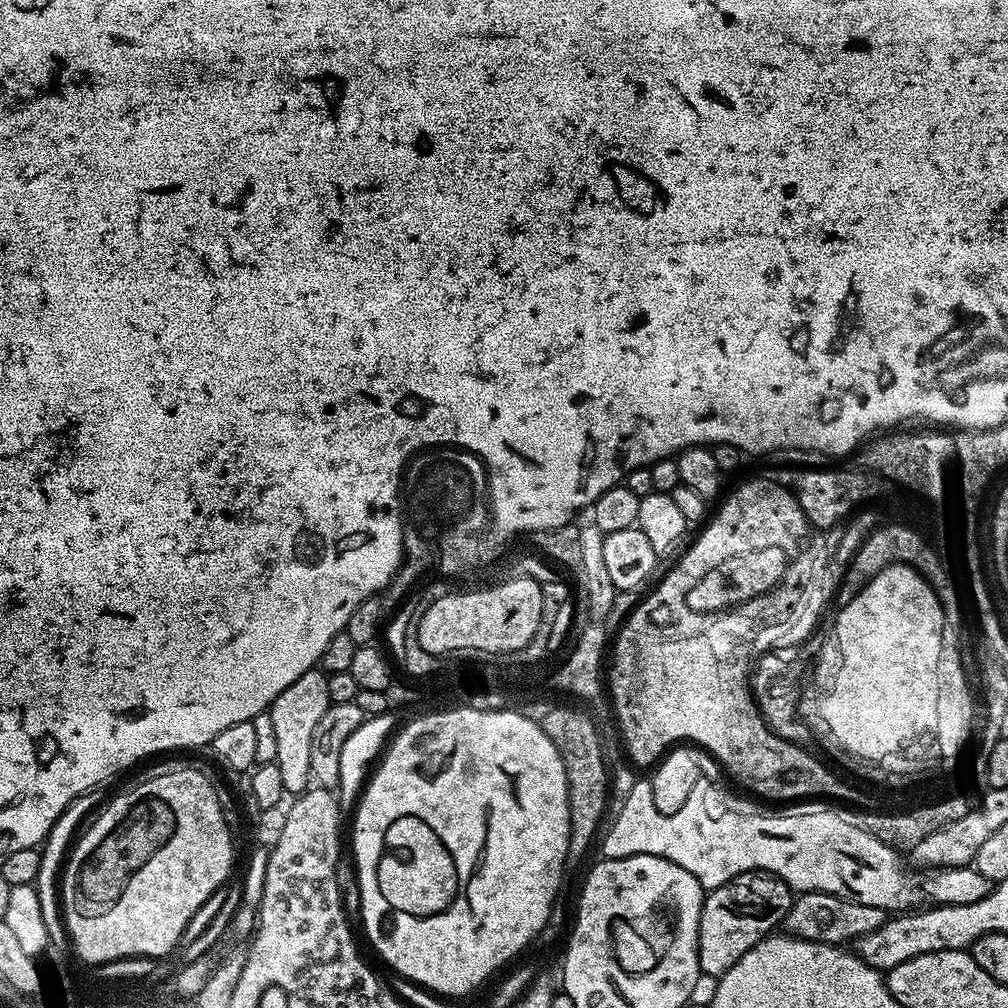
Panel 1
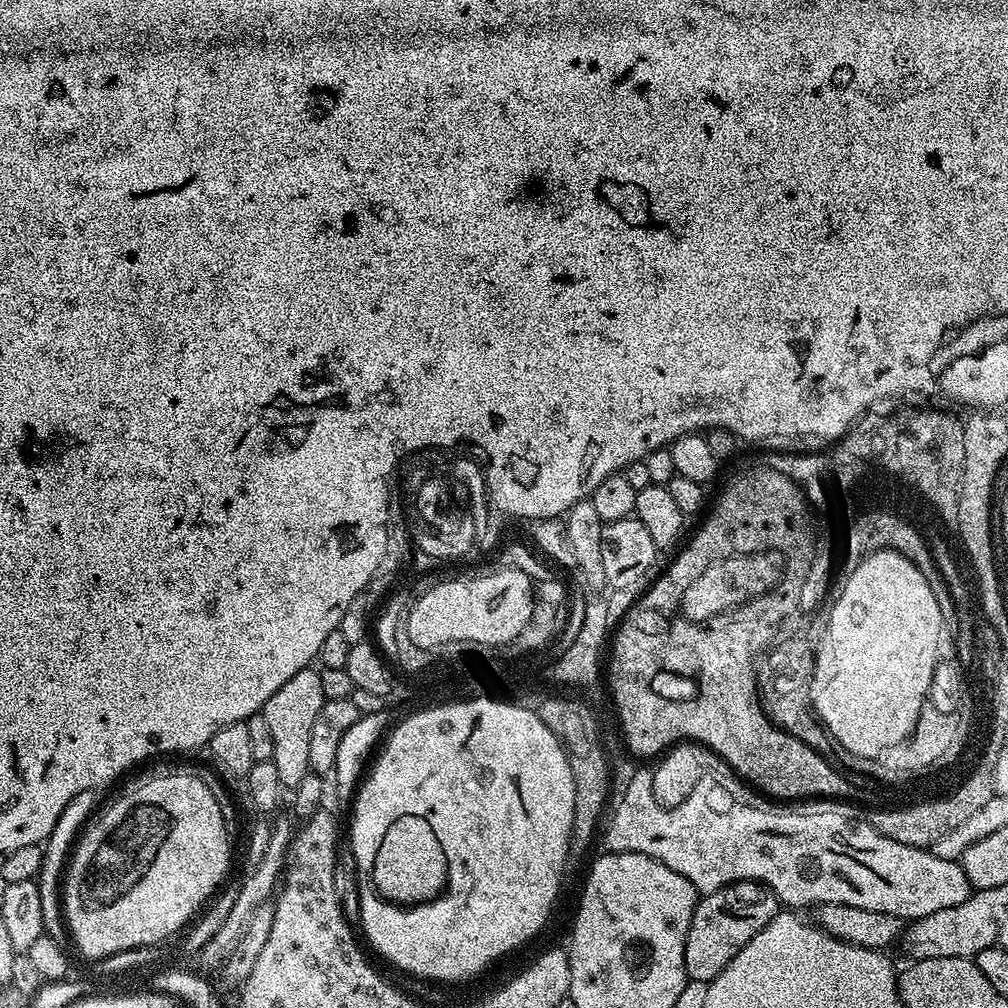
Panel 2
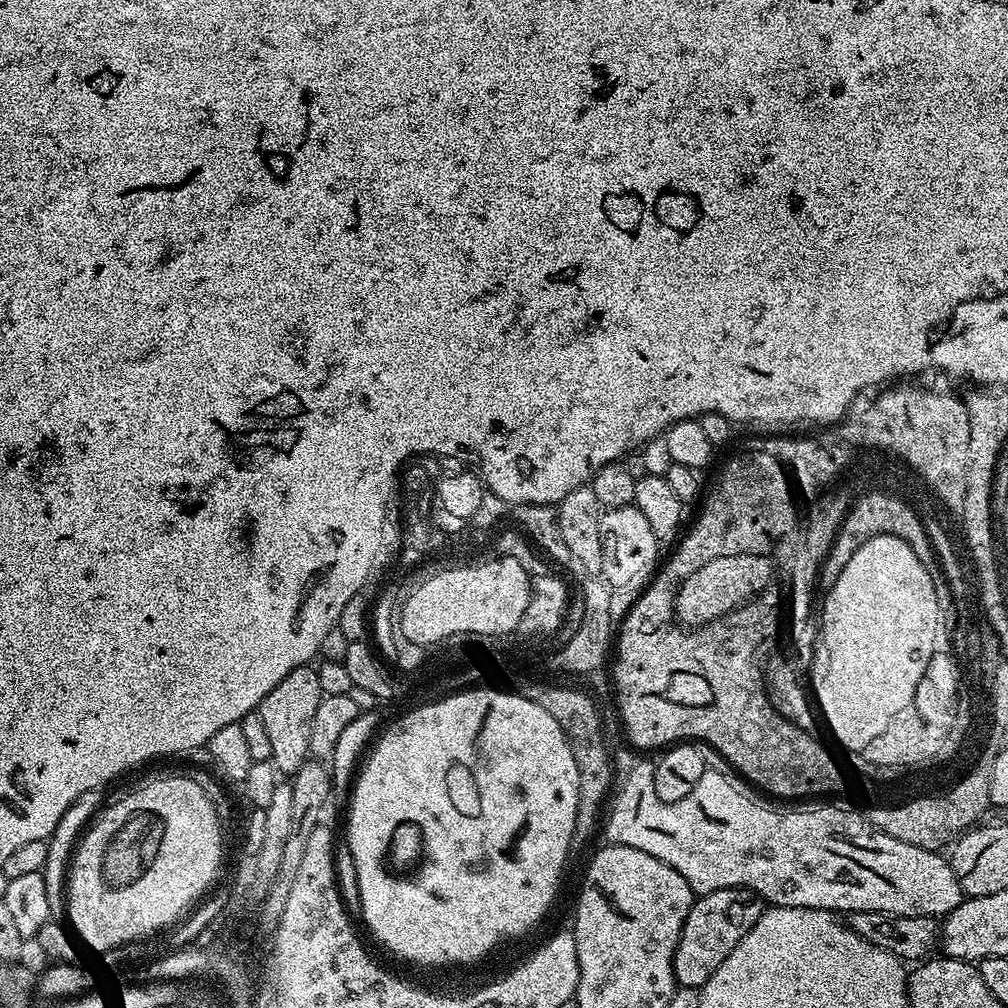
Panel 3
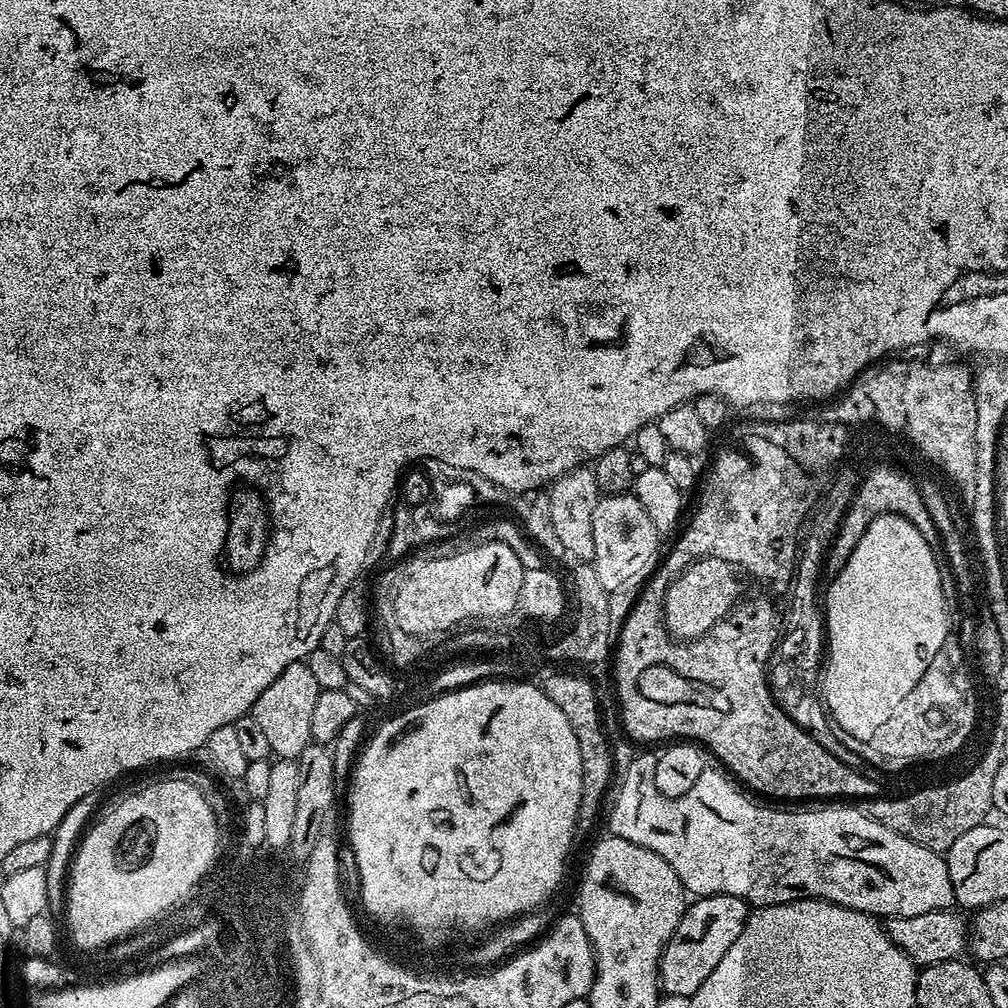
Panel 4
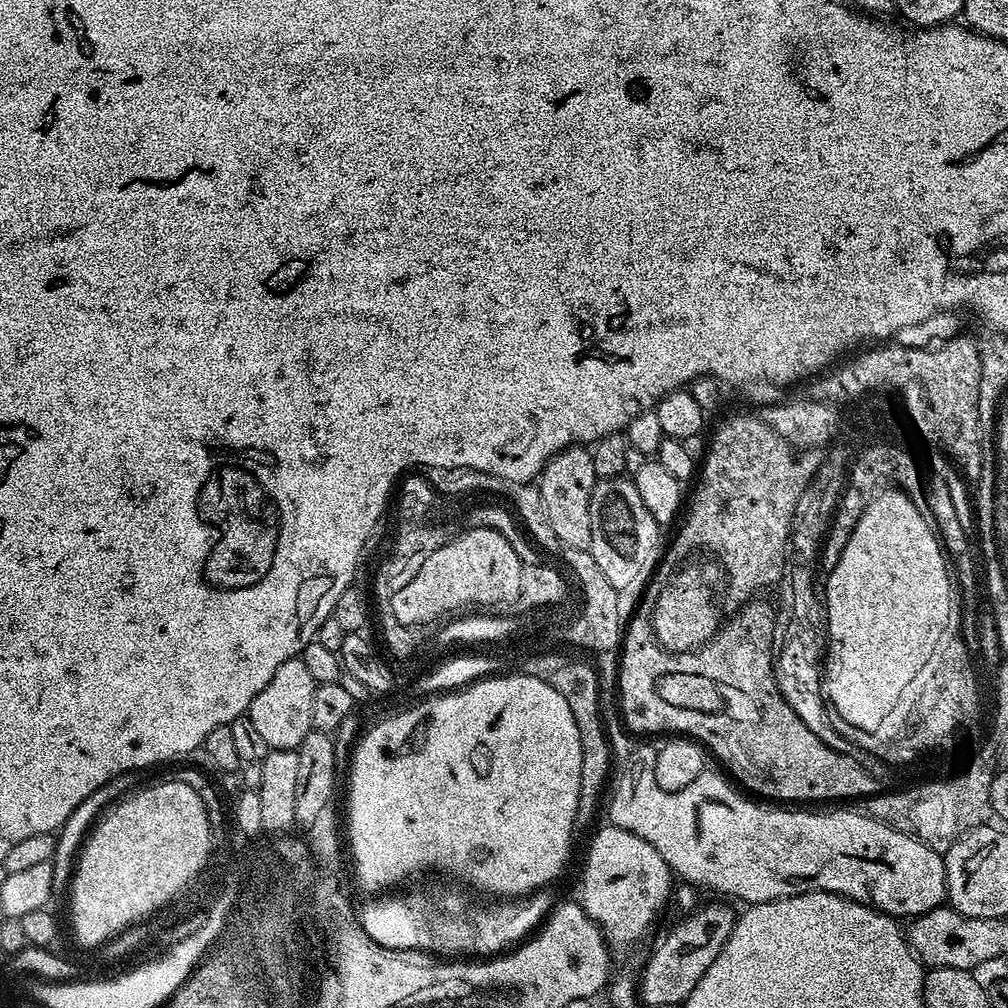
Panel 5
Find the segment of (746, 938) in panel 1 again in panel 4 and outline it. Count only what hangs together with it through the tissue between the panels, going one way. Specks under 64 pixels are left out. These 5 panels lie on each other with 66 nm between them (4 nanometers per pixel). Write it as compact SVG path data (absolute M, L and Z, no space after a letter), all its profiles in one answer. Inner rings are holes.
M718 894L693 899L685 907L678 922L678 930L674 930L670 942L660 956L661 989L670 995L691 998L698 986L702 986L702 982L710 978L714 966L718 966L722 957L732 951L734 938L738 938L738 934L742 934L742 930L748 927L749 915L750 905L742 898Z

